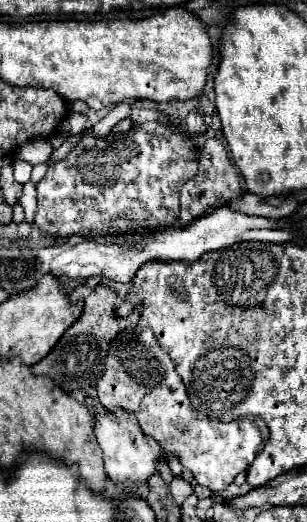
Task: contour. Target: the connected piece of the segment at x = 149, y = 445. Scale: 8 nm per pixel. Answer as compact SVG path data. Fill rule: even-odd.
M116 410L116 412L104 412L96 416L96 438L104 454L106 474L112 482L146 484L148 478L156 472L160 462L160 444L152 436L146 436L140 430L134 414Z

